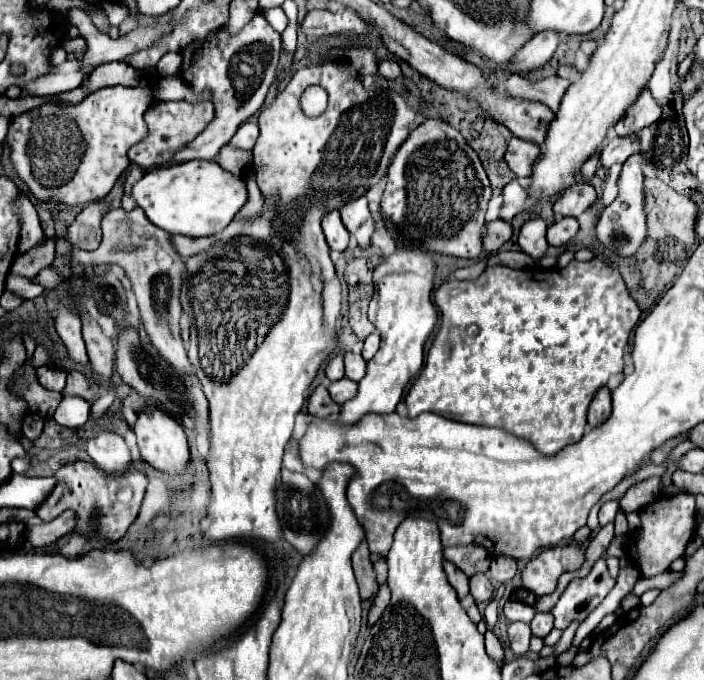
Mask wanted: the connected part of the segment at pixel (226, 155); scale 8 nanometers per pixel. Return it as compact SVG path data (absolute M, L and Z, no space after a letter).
M223 146L221 164L231 174L241 176L243 170L251 164L251 160L253 160L253 154L249 150L239 150L239 148L231 148L231 146Z

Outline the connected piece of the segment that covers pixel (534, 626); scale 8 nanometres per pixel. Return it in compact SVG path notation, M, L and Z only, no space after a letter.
M535 612L531 620L531 632L539 638L545 638L553 630L553 616L549 612Z

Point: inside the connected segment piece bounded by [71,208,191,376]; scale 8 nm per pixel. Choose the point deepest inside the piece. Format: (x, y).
(144, 251)

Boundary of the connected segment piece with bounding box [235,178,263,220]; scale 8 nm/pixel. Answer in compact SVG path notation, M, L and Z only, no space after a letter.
M253 178L247 182L247 192L249 192L249 198L247 198L245 206L237 212L237 216L235 216L237 220L251 220L251 218L255 218L261 212L263 196L261 196L259 186L257 186L257 182Z

